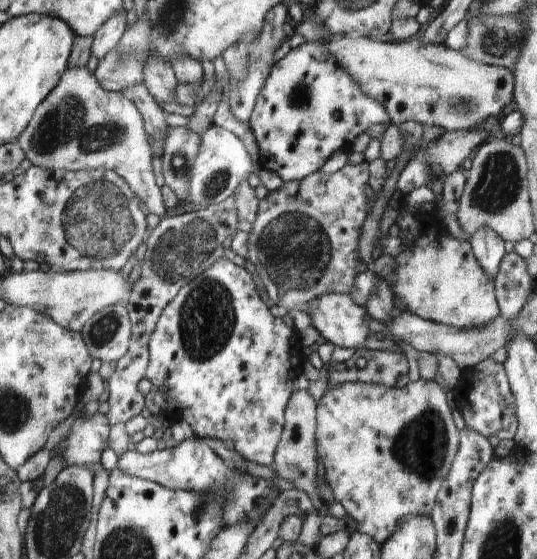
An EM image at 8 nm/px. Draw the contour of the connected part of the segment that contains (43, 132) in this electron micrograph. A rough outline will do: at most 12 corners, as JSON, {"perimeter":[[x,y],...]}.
{"perimeter":[[68,68],[17,144],[32,165],[107,168],[167,215],[143,118]]}

